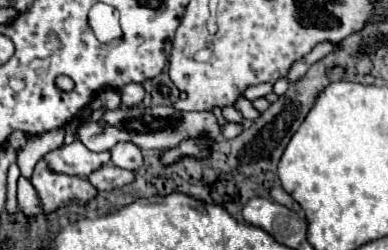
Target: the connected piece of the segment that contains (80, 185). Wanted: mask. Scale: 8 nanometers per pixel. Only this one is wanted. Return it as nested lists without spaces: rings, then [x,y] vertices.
[[[43,159],[35,167],[31,183],[37,193],[43,195],[45,211],[55,211],[57,207],[67,205],[71,201],[87,203],[97,193],[97,189],[93,189],[83,177],[65,177],[51,173]]]

